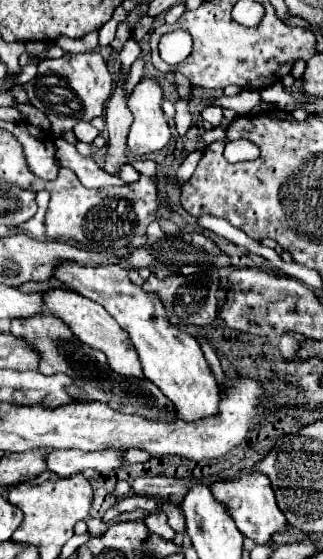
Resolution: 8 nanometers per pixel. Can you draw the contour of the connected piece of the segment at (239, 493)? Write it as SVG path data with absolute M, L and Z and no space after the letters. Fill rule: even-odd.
M244 471L234 479L214 481L210 485L210 491L214 493L214 497L220 503L224 503L228 507L228 513L236 521L236 527L256 543L268 543L268 539L272 539L272 533L282 531L286 527L286 517L278 509L276 499L274 499L274 491L270 487L270 479L264 473Z

